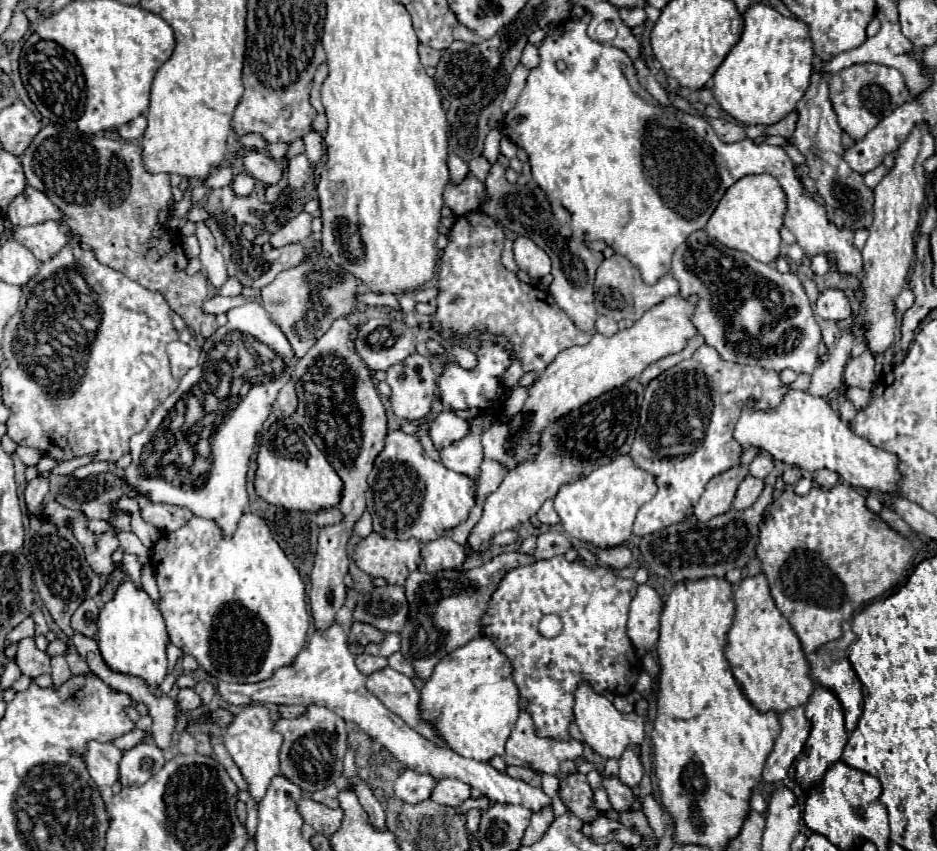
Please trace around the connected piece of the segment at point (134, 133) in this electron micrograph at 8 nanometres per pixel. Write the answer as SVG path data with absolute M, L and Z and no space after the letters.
M138 116L138 118L134 118L132 122L122 124L122 126L118 128L118 134L120 134L120 138L124 138L124 140L140 140L142 134L144 134L144 130L146 130L146 118L144 118L144 116Z

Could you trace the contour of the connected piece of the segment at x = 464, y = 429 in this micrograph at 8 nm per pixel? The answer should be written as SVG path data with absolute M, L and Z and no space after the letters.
M444 410L444 412L432 422L432 426L430 426L430 430L428 430L428 436L430 436L430 440L434 442L434 448L436 448L436 450L442 450L442 448L450 446L452 442L464 438L464 436L468 434L468 430L470 430L470 426L468 426L466 420L458 418L458 416L456 416L454 412L450 412L450 410Z

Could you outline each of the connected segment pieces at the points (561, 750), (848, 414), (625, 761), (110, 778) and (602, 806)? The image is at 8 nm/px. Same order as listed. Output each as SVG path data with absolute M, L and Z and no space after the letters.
M524 710L518 716L518 722L506 742L504 762L510 766L530 766L540 774L560 774L560 764L564 760L576 760L582 754L582 742L578 740L550 740L538 738L534 734L534 724L530 714Z
M840 390L840 396L838 396L838 400L840 400L840 416L842 416L842 420L852 428L852 422L854 422L854 416L856 416L856 408L854 408L854 404L852 402L848 402L844 396L842 396L842 390Z
M628 748L624 752L624 756L620 758L620 774L618 774L620 782L630 786L630 788L636 788L640 784L640 778L642 778L642 762L640 758L634 754L632 748Z
M92 740L86 744L86 752L84 752L86 768L92 776L92 780L96 782L104 802L113 796L112 787L118 780L120 758L122 758L122 752L110 742L102 744L102 742Z
M604 788L594 790L592 800L594 800L594 806L596 806L598 810L612 810L612 806L610 806L610 802L608 802L608 796L606 796L606 790L604 790Z

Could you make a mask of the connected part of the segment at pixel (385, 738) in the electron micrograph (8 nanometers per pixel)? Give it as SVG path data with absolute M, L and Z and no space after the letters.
M334 622L326 630L316 630L310 638L308 646L296 656L292 666L284 666L278 670L270 680L262 680L256 684L232 684L232 682L218 682L216 692L222 700L226 700L232 706L248 706L248 704L302 704L302 706L324 706L334 710L340 718L356 722L368 736L372 736L376 742L380 742L398 762L402 762L406 768L416 770L420 774L428 774L436 780L440 778L458 778L466 782L472 788L478 788L484 796L488 796L492 802L502 804L520 804L526 806L532 812L538 812L540 808L552 806L552 798L542 792L542 788L534 788L522 780L510 778L496 768L492 768L488 762L478 762L472 758L458 756L450 748L436 746L434 742L420 736L416 730L406 726L398 714L386 710L378 698L374 698L364 688L364 674L354 664L354 654L348 650L346 632L338 622Z

